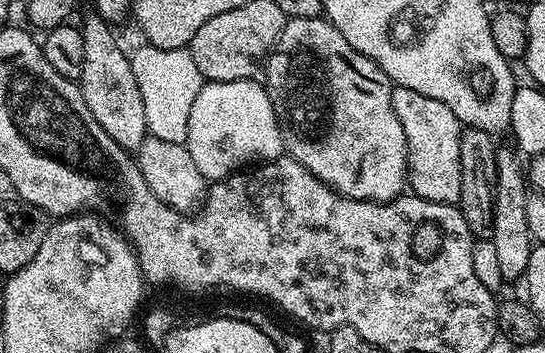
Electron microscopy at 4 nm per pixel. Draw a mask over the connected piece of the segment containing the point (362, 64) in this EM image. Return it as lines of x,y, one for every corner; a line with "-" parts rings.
292,18
264,63
264,85
283,119
302,122
302,134
283,133
285,153
295,158
312,176
338,194
365,202
390,202
403,193
408,182
408,155
404,128
392,108
392,83
375,62
368,60
340,32
320,18

